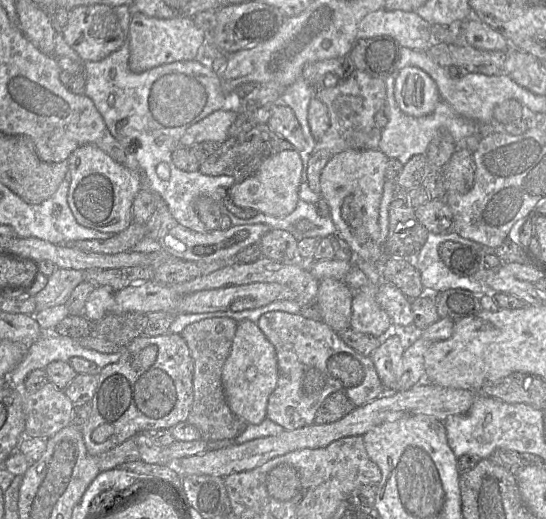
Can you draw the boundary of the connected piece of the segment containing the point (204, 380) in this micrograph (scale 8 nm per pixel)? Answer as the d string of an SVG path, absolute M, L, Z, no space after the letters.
M229 317L207 318L186 326L180 334L194 362L194 398L187 421L200 431L205 441L234 440L248 425L230 410L222 386L222 369L229 356L237 325L238 322Z

